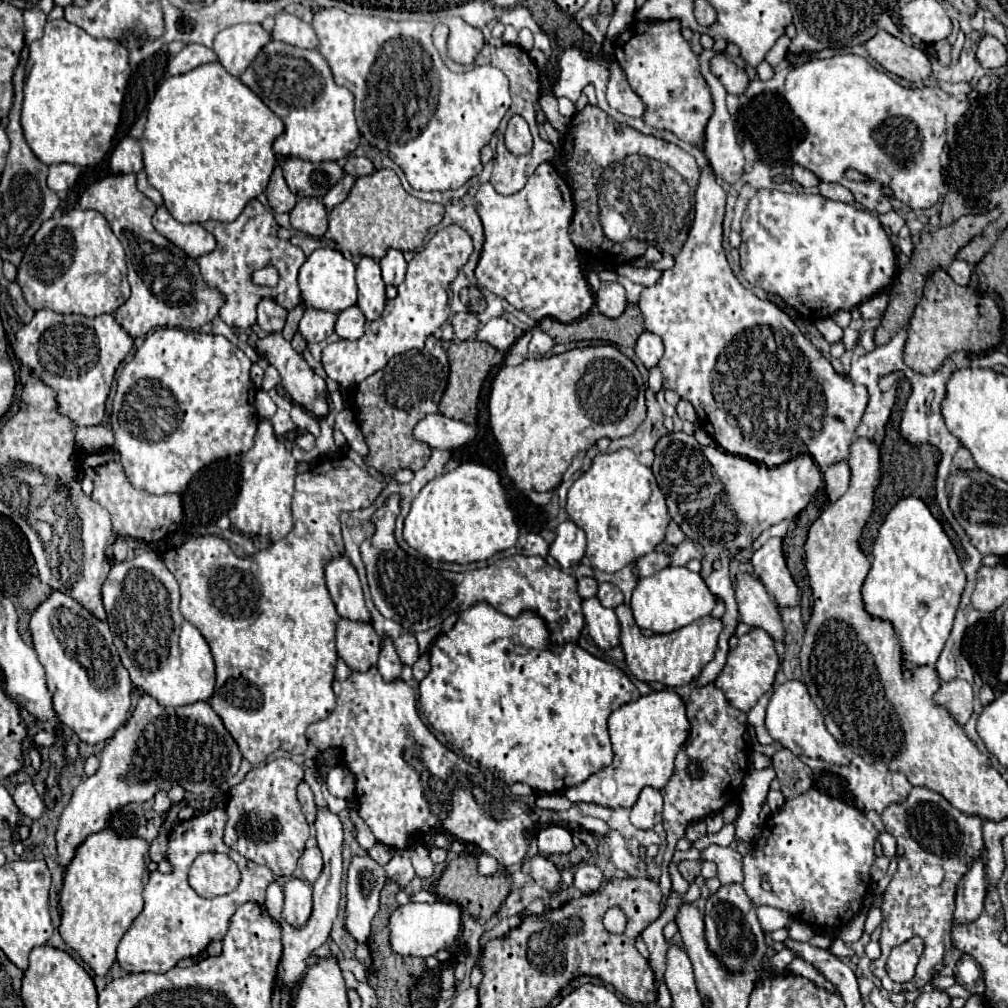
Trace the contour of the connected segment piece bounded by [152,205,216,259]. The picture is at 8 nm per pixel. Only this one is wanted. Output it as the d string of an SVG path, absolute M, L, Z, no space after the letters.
M162 205L156 209L152 217L152 225L158 233L162 233L166 239L170 239L176 247L186 251L192 259L202 257L216 247L216 239L212 233L208 233L200 223L180 223L176 221L170 211Z

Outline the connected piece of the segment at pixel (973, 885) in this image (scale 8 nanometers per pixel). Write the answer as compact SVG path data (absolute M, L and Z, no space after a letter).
M982 857L974 859L970 871L962 877L956 891L956 911L954 923L970 923L974 921L984 909L986 897L986 879L984 879L984 863Z

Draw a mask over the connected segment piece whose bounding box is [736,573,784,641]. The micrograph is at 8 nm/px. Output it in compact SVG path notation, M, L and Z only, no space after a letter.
M748 573L738 575L736 601L742 623L762 627L772 635L772 639L780 639L780 641L784 639L784 625L780 613L760 581L756 581Z

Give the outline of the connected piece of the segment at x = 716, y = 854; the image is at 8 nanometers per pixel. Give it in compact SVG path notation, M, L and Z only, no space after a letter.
M710 845L702 851L702 859L716 861L718 877L722 883L742 883L742 855L734 847Z

